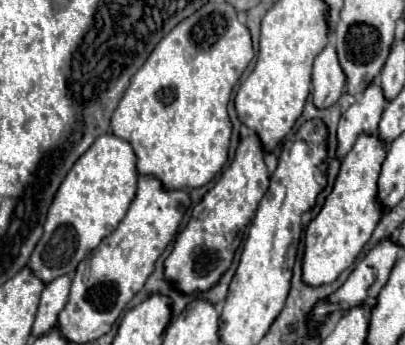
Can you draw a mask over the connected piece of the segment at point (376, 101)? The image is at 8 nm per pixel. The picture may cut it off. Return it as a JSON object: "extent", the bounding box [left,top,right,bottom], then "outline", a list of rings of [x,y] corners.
{"extent":[337,82,387,158],"outline":[[[371,82],[365,88],[365,92],[357,96],[357,100],[349,106],[349,110],[339,120],[339,128],[337,128],[339,158],[343,158],[353,148],[359,134],[377,132],[377,124],[381,120],[385,106],[387,106],[387,98],[381,86],[377,82]]]}

